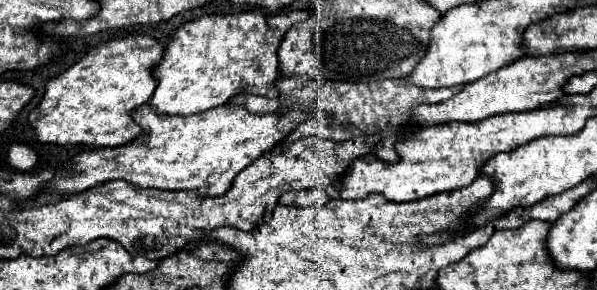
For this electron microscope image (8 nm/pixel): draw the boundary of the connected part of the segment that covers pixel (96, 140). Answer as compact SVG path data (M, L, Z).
M128 35L122 39L110 39L90 47L74 65L60 71L56 77L46 81L44 97L30 111L28 121L34 129L38 143L56 143L56 145L92 145L92 147L118 147L130 143L140 135L140 127L132 121L132 109L146 103L154 89L156 81L150 75L152 67L160 61L164 47L148 35Z

